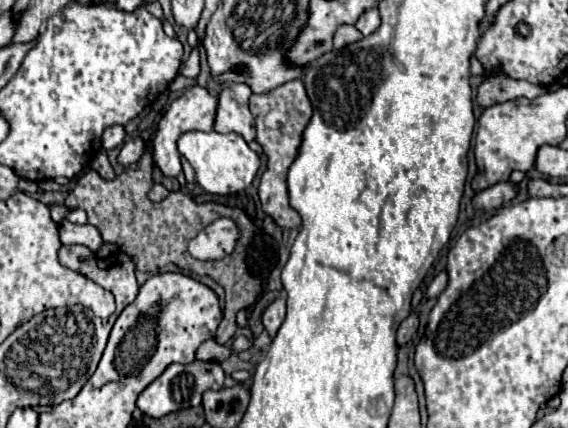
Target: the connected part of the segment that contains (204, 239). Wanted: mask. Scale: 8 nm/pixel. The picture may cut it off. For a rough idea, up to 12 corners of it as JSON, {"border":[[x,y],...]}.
{"border":[[220,217],[190,241],[196,259],[220,259],[236,249],[240,229]]}

